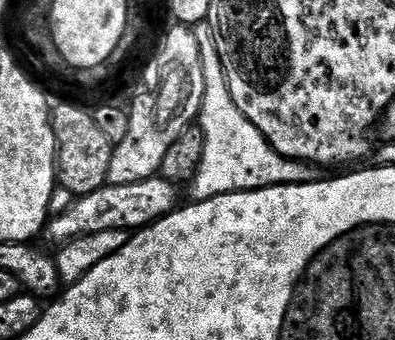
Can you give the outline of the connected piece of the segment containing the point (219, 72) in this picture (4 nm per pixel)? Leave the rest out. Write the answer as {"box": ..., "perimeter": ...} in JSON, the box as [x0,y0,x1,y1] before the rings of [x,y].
{"box":[192,22,319,201],"perimeter":[[[209,22],[195,23],[192,27],[196,45],[200,45],[200,65],[204,69],[204,101],[200,116],[200,130],[204,137],[204,157],[195,177],[192,190],[193,198],[201,201],[227,195],[233,191],[255,191],[261,187],[279,187],[280,185],[300,185],[313,183],[319,178],[317,166],[299,163],[296,159],[286,159],[266,143],[266,138],[236,109],[220,53],[216,49],[216,37]]]}

